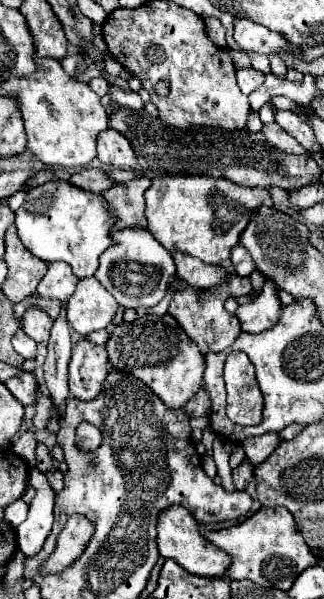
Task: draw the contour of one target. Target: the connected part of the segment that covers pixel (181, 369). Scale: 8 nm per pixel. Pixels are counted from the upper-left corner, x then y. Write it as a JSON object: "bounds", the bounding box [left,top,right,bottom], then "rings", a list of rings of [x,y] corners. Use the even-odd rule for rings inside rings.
{"bounds":[105,314,205,408],"rings":[[[145,314],[135,322],[117,324],[111,330],[105,348],[113,370],[131,374],[145,382],[169,408],[181,408],[201,388],[205,370],[203,354],[199,346],[181,330],[181,326],[177,326],[177,320],[171,314]]]}

